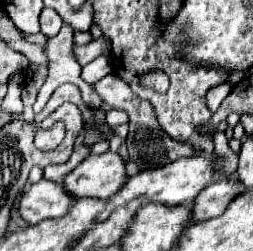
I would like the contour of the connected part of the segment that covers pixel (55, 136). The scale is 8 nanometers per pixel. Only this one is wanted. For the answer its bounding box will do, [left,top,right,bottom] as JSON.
[34,121,65,151]

